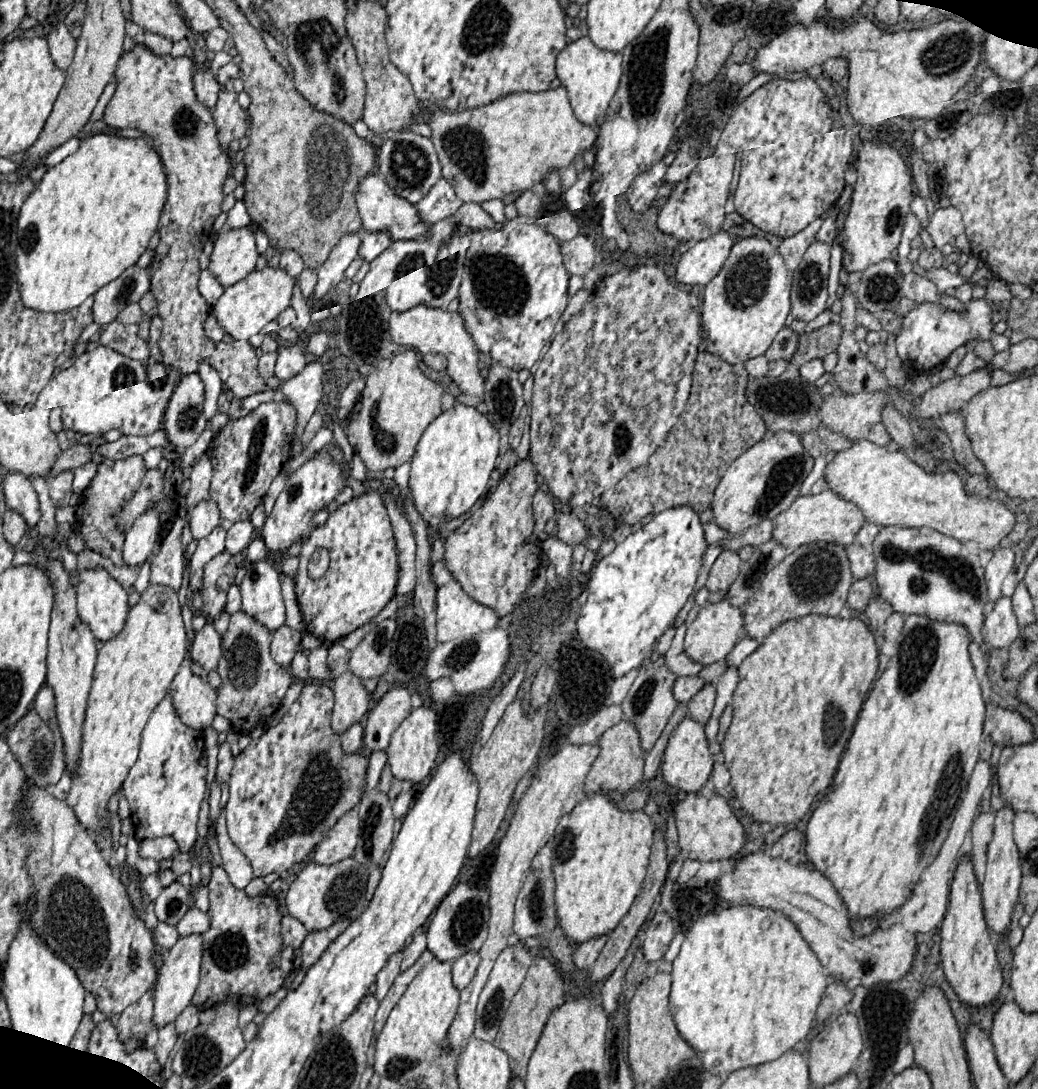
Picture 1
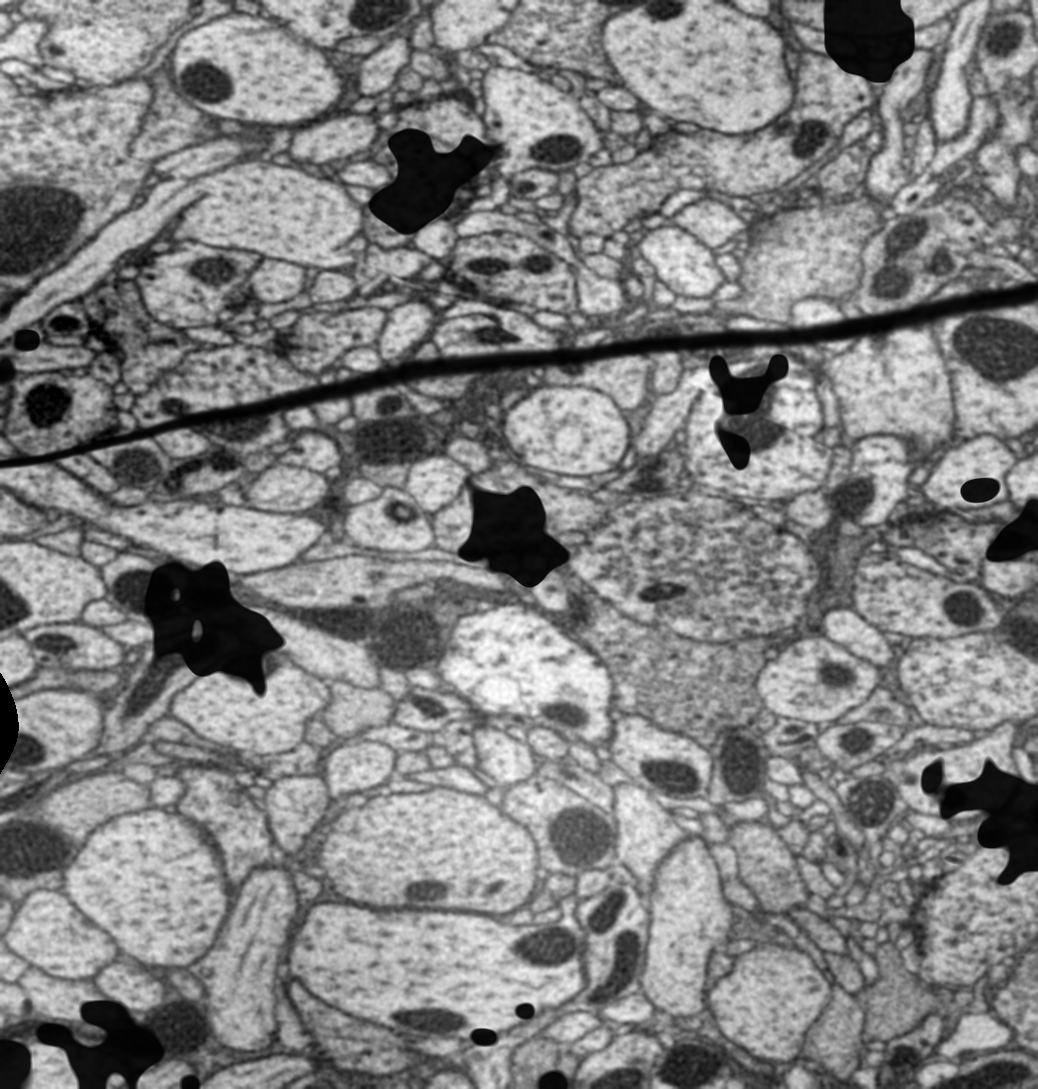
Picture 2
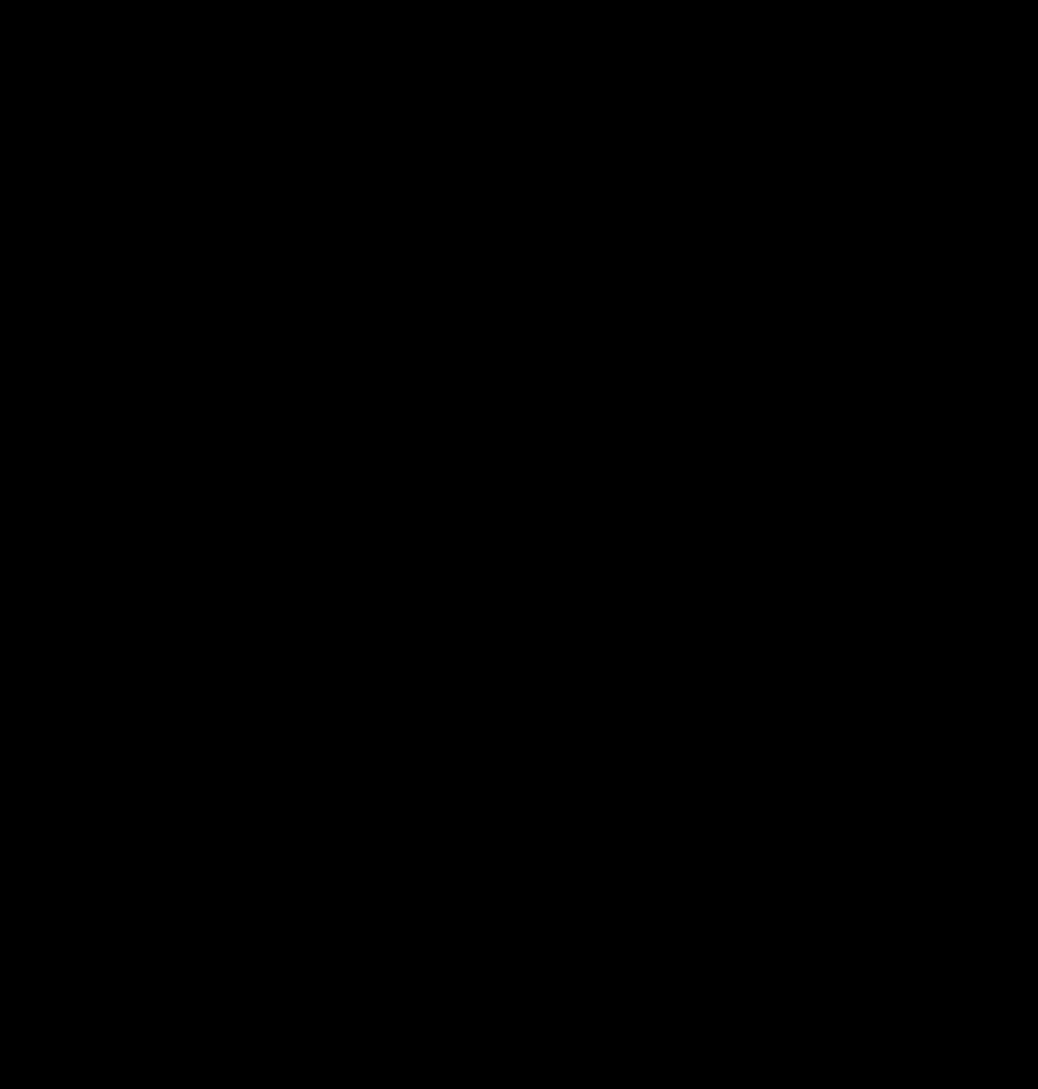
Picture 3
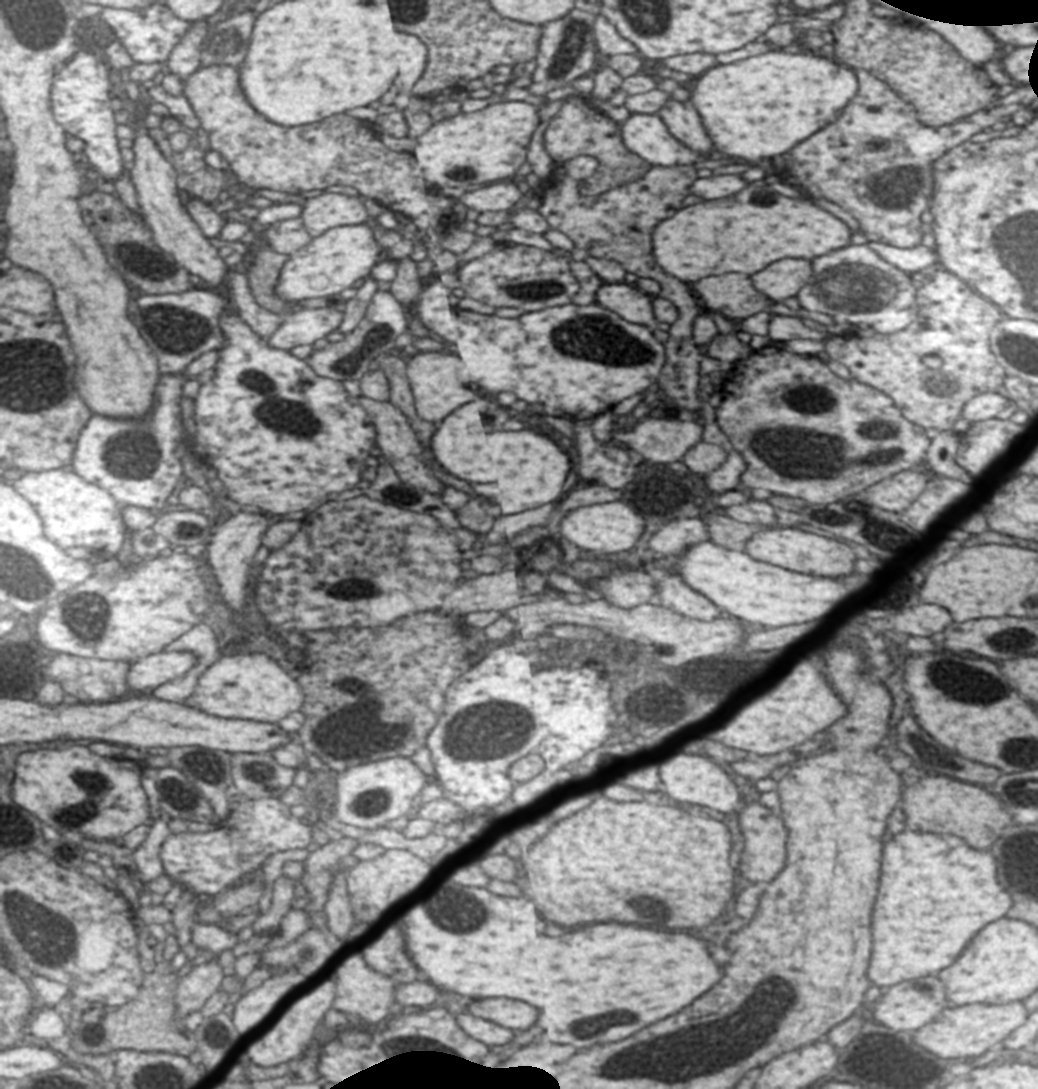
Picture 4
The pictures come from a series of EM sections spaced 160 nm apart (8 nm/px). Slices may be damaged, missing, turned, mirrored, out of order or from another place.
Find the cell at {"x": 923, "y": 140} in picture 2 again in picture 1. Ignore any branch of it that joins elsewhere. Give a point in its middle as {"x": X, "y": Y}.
{"x": 201, "y": 15}

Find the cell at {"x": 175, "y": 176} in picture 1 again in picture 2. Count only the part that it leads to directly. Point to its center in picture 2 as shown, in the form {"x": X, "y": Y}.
{"x": 830, "y": 91}

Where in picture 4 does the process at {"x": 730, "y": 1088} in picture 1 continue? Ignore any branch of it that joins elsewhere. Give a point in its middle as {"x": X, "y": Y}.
{"x": 1009, "y": 961}

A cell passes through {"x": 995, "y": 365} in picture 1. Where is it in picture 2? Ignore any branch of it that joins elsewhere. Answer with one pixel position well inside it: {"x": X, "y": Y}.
{"x": 845, "y": 970}

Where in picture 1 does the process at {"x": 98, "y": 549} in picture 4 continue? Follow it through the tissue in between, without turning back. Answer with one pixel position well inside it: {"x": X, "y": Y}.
{"x": 591, "y": 74}

